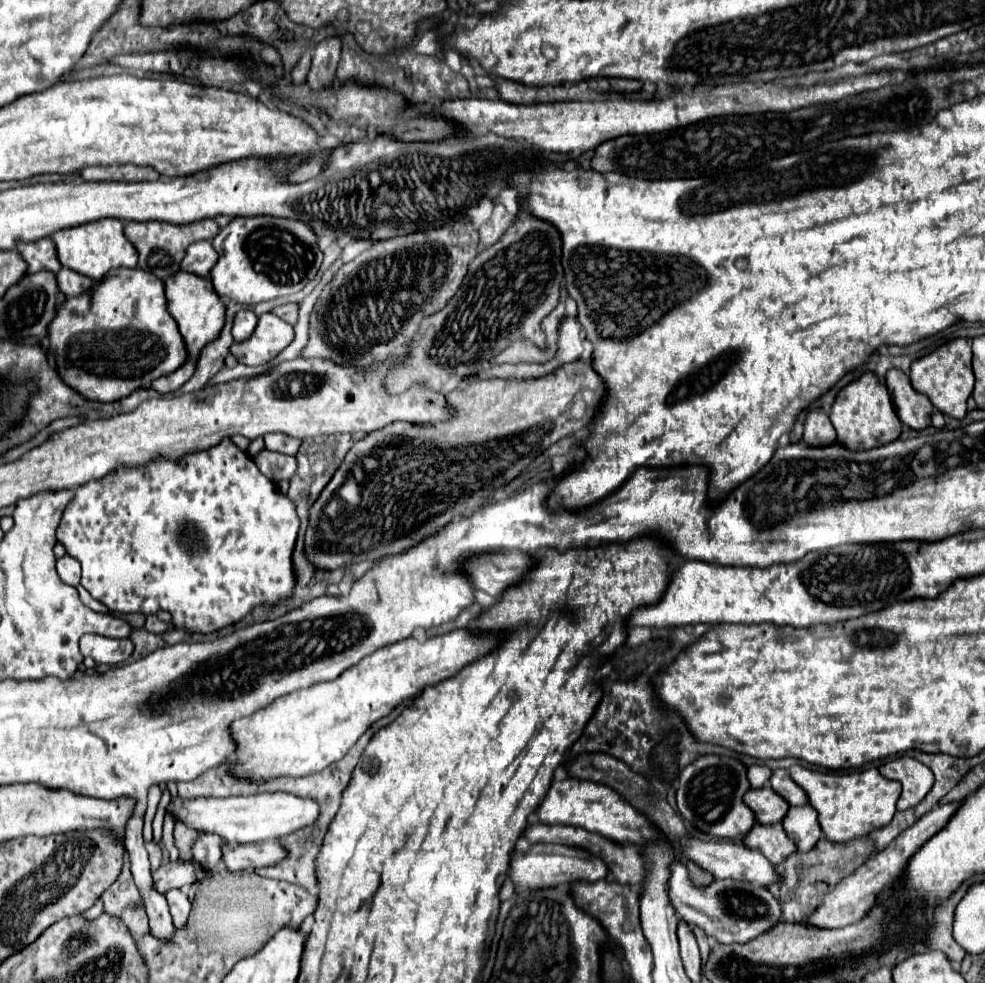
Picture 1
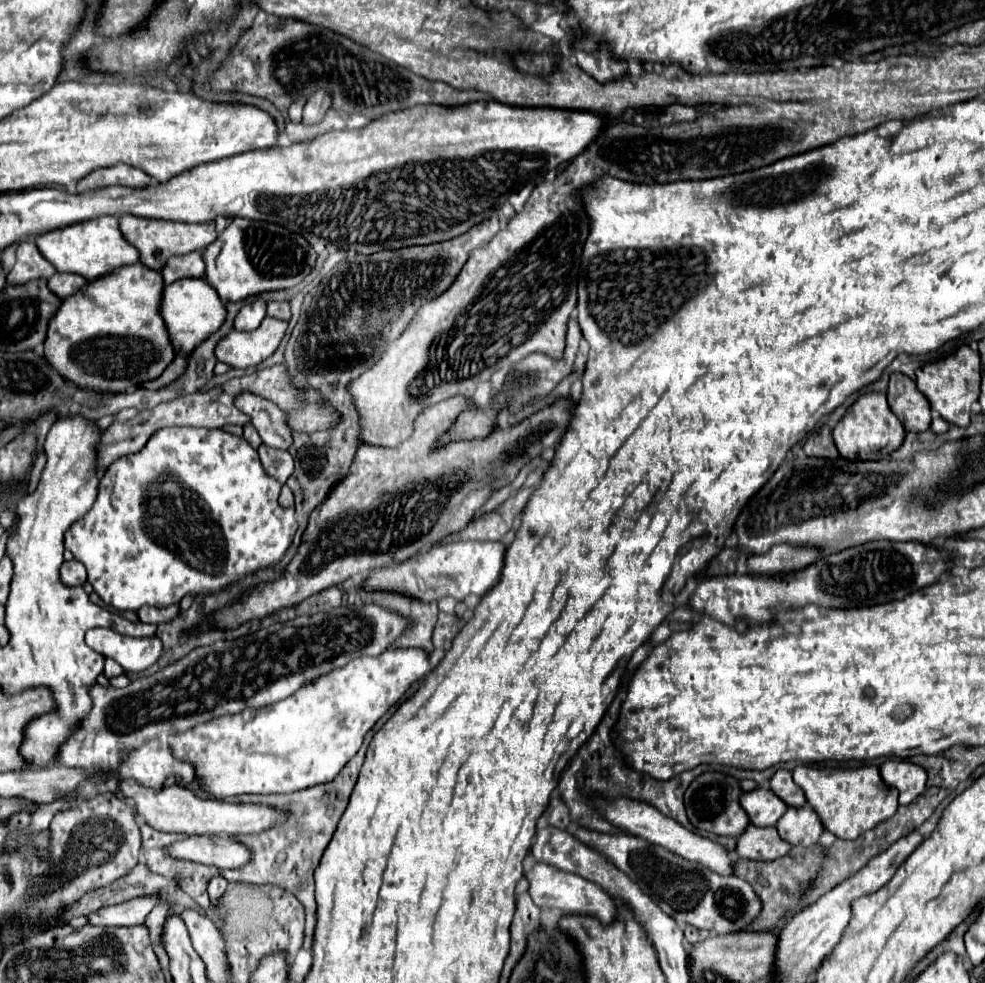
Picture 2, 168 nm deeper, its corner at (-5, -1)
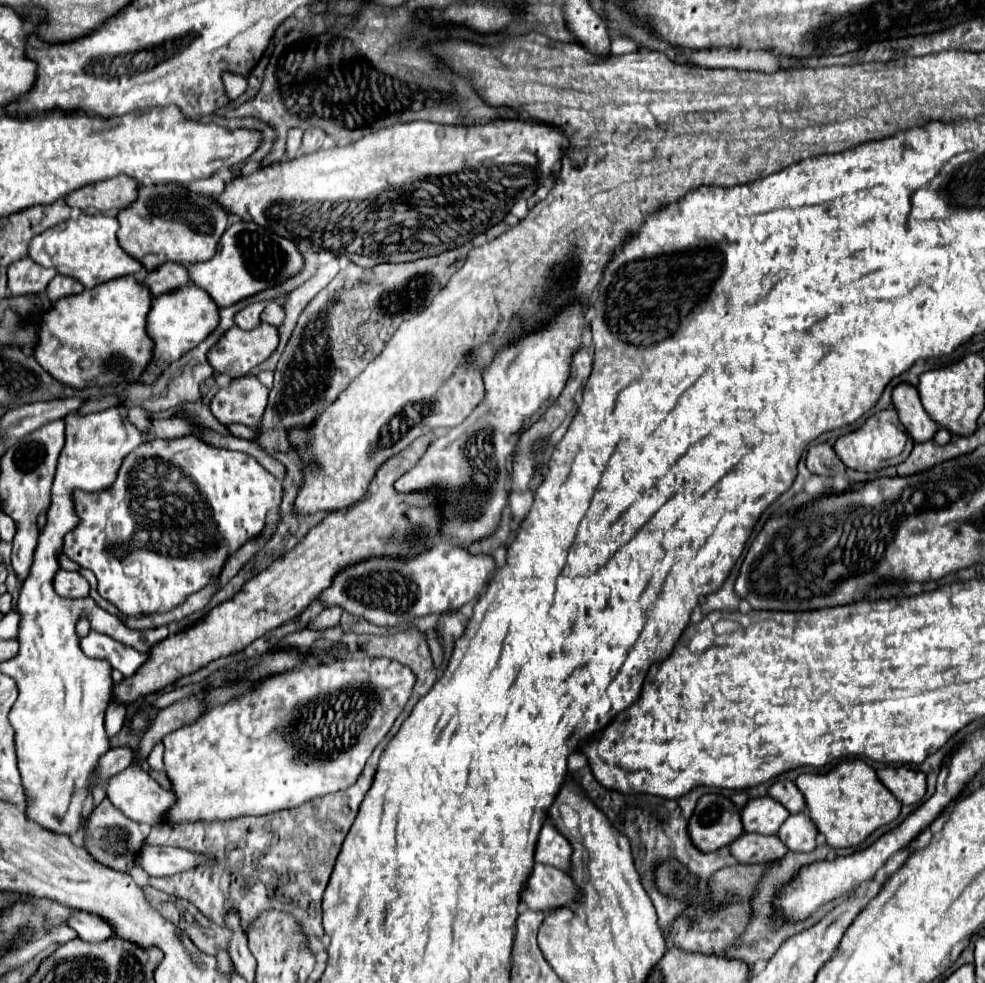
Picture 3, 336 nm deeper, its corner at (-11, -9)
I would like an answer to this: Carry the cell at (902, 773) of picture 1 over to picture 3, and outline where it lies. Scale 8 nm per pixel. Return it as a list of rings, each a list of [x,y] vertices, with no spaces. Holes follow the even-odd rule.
[[[886,766],[878,770],[878,778],[906,806],[920,802],[926,794],[924,772],[908,770],[904,766]]]

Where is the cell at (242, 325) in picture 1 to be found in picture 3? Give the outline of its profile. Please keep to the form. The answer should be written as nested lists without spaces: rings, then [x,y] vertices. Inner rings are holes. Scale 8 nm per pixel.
[[[264,302],[246,306],[244,310],[240,310],[240,312],[236,314],[236,320],[234,320],[236,326],[242,328],[242,330],[254,330],[254,328],[258,328],[258,326],[262,324],[262,322],[260,322],[262,310],[264,310]]]

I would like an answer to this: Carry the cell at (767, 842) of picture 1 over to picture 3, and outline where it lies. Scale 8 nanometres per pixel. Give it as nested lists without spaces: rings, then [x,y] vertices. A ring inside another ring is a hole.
[[[744,834],[732,846],[732,856],[742,864],[770,864],[780,860],[788,848],[780,842],[778,836],[762,836],[762,834]]]

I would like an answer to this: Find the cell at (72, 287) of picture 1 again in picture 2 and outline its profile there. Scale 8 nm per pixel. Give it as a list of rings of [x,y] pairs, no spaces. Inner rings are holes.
[[[56,272],[52,278],[48,278],[48,286],[50,290],[54,290],[54,294],[58,294],[58,298],[66,298],[74,292],[78,292],[84,286],[84,278],[78,274],[62,274]]]

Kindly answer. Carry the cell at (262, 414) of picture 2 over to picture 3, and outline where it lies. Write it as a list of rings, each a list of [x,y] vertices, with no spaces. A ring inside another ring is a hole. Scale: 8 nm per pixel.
[[[244,376],[244,378],[236,378],[232,380],[230,386],[222,388],[210,402],[210,410],[212,414],[226,426],[230,424],[244,424],[252,430],[260,428],[260,422],[264,418],[268,406],[268,388],[260,386],[260,382],[256,382],[256,376]]]

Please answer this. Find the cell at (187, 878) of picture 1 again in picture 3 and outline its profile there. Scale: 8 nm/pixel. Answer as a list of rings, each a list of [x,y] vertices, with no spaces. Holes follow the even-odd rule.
[[[74,912],[68,920],[68,926],[72,926],[78,932],[78,938],[86,942],[102,942],[110,936],[116,936],[116,930],[108,926],[108,920],[90,912]]]

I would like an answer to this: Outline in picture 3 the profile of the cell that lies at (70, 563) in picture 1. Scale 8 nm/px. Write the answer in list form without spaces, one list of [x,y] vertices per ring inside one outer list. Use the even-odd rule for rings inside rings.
[[[60,570],[54,576],[54,590],[62,598],[84,598],[90,592],[88,580],[80,572],[64,572]]]

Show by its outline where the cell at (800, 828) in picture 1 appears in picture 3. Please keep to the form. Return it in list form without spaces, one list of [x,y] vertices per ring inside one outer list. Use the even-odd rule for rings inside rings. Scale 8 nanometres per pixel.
[[[806,812],[790,814],[778,832],[780,840],[792,852],[812,852],[816,848],[818,830]]]

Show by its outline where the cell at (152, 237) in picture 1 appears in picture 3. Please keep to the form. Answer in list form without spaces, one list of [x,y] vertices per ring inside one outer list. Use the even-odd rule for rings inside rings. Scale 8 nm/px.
[[[142,186],[136,202],[118,214],[120,230],[118,230],[118,242],[120,246],[134,258],[142,262],[146,270],[158,270],[166,262],[184,262],[186,266],[194,262],[210,260],[216,254],[216,246],[226,230],[228,216],[220,212],[216,202],[206,198],[204,194],[188,192],[184,186]]]

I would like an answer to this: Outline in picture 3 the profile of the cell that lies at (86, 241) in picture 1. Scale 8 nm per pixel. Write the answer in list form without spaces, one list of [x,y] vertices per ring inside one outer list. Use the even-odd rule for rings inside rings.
[[[82,214],[78,220],[62,222],[60,226],[54,226],[52,230],[38,234],[32,240],[32,246],[28,248],[28,256],[44,268],[54,268],[62,276],[76,278],[86,288],[94,288],[100,282],[108,282],[118,276],[136,274],[142,268],[142,264],[136,258],[132,258],[120,248],[116,232],[118,232],[116,218],[106,214],[96,214],[96,216]]]

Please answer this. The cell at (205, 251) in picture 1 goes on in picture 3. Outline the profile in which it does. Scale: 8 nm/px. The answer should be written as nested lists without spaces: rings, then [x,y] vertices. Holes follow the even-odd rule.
[[[168,262],[168,264],[160,266],[160,270],[148,272],[142,278],[142,282],[150,288],[152,296],[160,296],[164,292],[178,290],[178,288],[186,286],[190,282],[190,274],[188,274],[188,268],[184,264]]]

